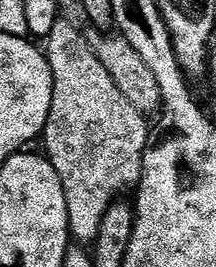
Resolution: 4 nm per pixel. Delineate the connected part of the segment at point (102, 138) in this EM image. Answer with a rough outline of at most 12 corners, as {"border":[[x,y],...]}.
{"border":[[60,17],[44,154],[73,242],[142,180],[142,115]]}

